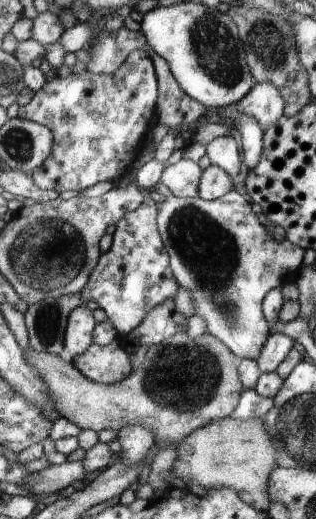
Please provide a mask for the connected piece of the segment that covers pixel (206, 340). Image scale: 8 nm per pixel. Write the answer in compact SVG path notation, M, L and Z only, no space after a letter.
M179 332L167 339L164 342L152 345L146 352L146 358L139 364L139 367L133 366L133 358L130 353L123 347L121 341L115 339L106 346L99 344L91 344L90 348L81 355L77 356L73 362L67 362L60 354L50 354L47 352L38 352L33 349L24 350L28 363L31 364L46 381L50 387L50 396L60 411L62 417L66 417L71 423L75 423L78 427L83 429L93 429L93 431L100 432L101 430L115 430L118 432L122 427L129 424L139 424L148 430L152 430L155 442L168 442L172 446L177 445L181 440L185 440L191 432L197 431L199 428L205 427L207 424L215 420L222 420L234 413L234 409L238 407L238 401L245 389L242 385L241 375L238 373L238 363L241 361L219 338L213 337L209 334L202 334L192 338L187 332Z

